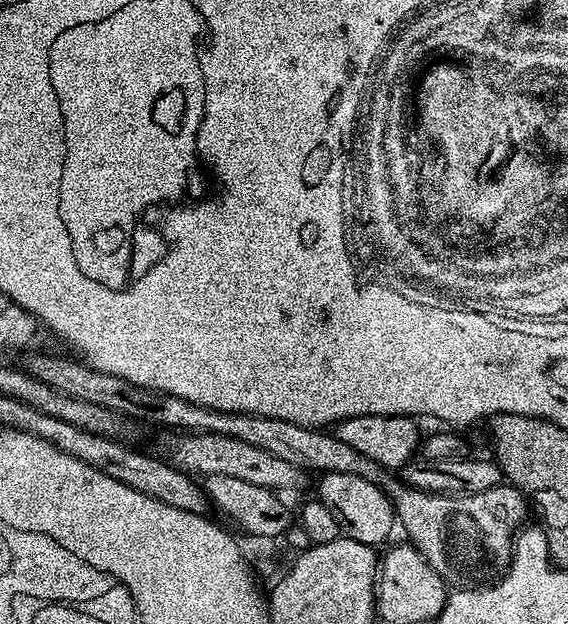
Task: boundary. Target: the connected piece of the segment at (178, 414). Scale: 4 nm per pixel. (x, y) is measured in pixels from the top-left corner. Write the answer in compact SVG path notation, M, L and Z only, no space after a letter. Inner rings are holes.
M26 352L23 368L35 379L39 379L44 385L49 385L58 393L66 393L68 397L83 399L83 403L95 403L95 407L110 409L113 413L120 413L130 419L142 417L149 425L170 425L173 431L188 431L191 433L214 433L215 435L227 435L231 439L243 439L243 443L251 443L251 447L260 447L263 451L271 451L271 455L286 460L287 463L295 463L295 467L306 471L314 469L317 475L327 473L342 473L343 475L359 475L371 483L383 486L393 502L393 511L396 520L405 528L408 544L419 550L423 559L435 567L435 571L442 579L453 587L481 587L494 579L500 578L509 567L513 555L514 538L519 530L526 524L525 509L527 502L524 495L518 489L514 489L508 483L502 483L491 487L487 491L478 493L428 493L412 489L404 480L387 476L387 470L379 463L367 459L367 455L359 455L352 447L347 447L329 431L321 429L308 429L302 425L287 423L281 419L259 417L250 413L228 413L227 411L215 411L202 405L187 403L185 399L179 399L166 393L156 393L153 389L144 389L138 385L127 383L113 375L107 375L98 369L92 369L90 365L80 360L65 357L48 357L45 353Z

